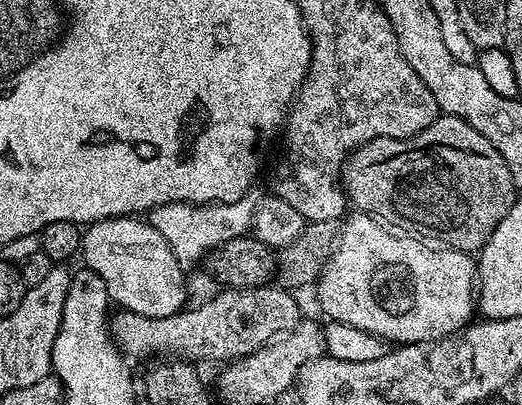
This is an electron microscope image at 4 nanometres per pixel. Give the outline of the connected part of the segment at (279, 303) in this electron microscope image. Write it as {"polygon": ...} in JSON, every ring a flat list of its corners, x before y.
{"polygon":[[277,285,220,289,213,299,206,300,201,307,191,307,181,309,177,315,161,319,133,311,117,310,117,315,115,312,110,319,112,342,129,360,175,357,180,361,235,361,246,355,253,355,258,349,297,330,302,311,301,304,296,303,294,295,282,292]]}

